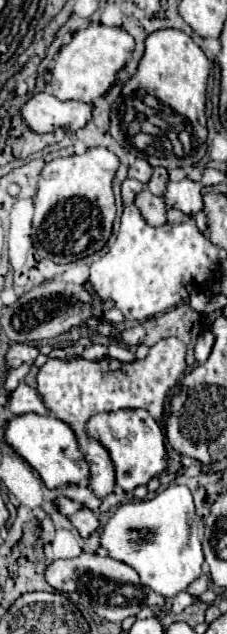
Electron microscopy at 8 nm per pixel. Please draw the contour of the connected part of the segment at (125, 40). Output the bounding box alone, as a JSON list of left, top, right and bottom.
[51,24,135,104]

